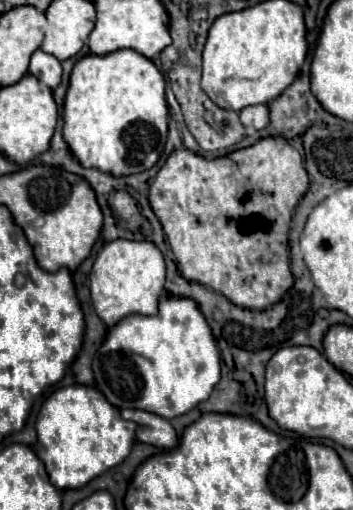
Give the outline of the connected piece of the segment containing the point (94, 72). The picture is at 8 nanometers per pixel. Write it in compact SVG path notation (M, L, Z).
M116 50L106 56L86 54L70 74L68 92L64 98L64 138L72 154L82 166L94 166L110 174L138 174L152 168L166 144L168 136L168 104L164 96L164 76L152 60L142 58L136 50Z

